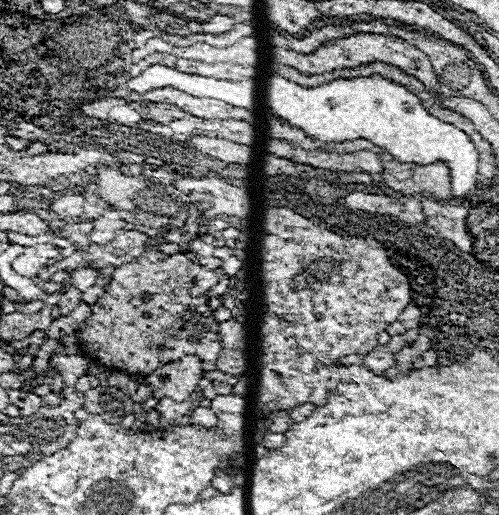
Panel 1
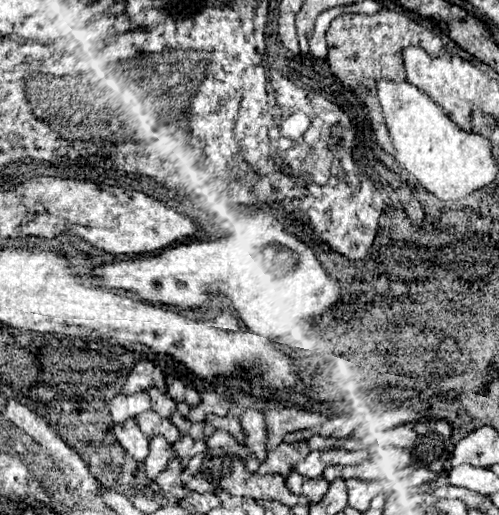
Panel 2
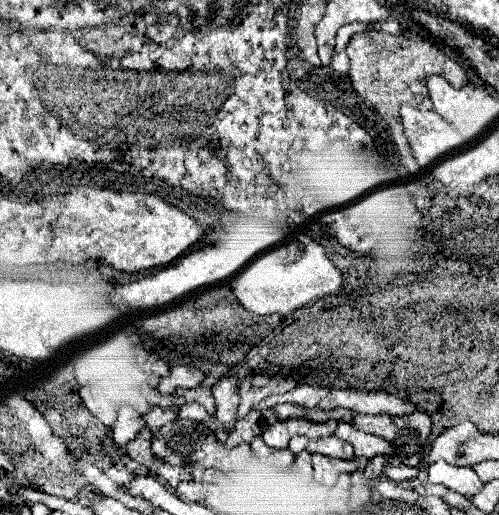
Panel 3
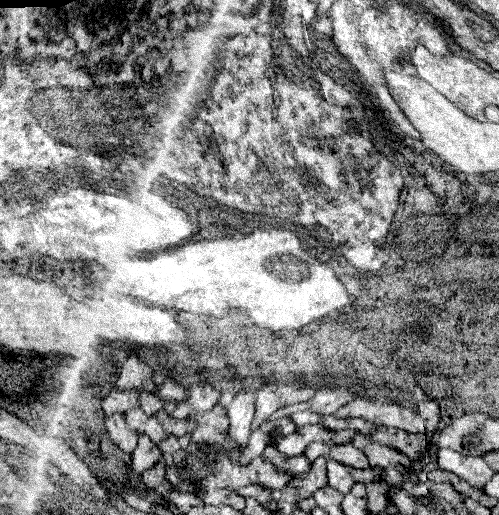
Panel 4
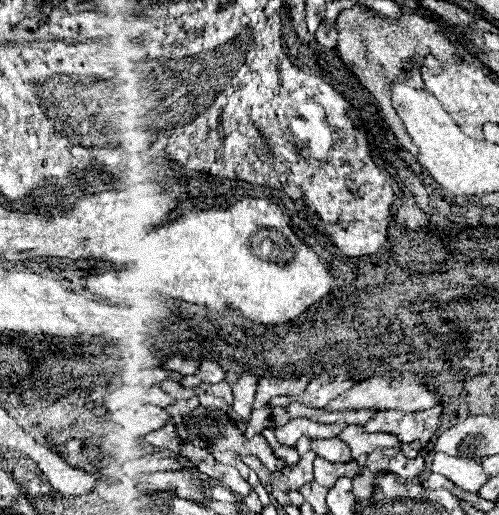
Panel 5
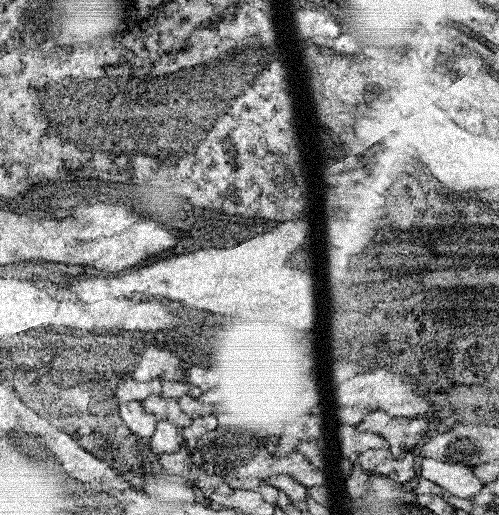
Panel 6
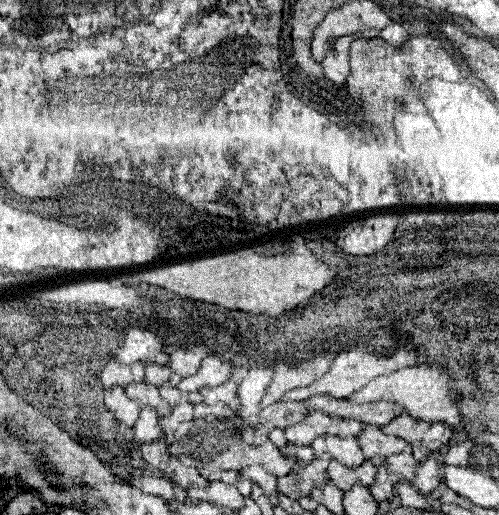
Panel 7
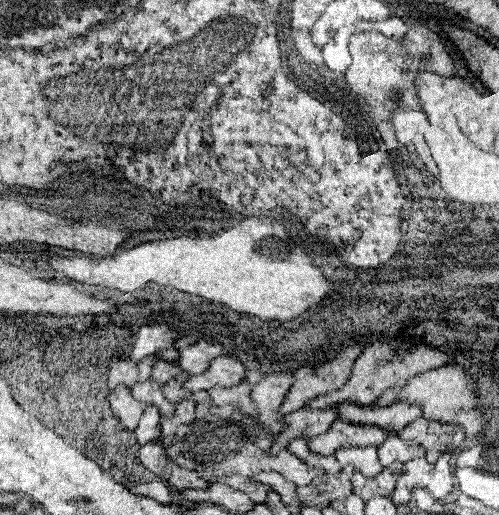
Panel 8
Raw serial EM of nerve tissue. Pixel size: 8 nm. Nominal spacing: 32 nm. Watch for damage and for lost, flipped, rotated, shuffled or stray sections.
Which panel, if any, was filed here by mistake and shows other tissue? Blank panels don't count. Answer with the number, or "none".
1

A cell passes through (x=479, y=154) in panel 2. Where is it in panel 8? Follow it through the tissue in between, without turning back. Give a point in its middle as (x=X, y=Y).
(x=467, y=175)

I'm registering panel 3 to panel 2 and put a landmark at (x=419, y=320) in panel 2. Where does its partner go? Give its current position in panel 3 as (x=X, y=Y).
(x=427, y=311)

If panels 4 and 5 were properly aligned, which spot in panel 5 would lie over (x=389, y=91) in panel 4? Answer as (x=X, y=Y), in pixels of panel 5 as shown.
(x=390, y=100)

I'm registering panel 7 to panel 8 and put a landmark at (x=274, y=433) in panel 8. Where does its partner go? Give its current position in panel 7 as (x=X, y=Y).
(x=259, y=425)

